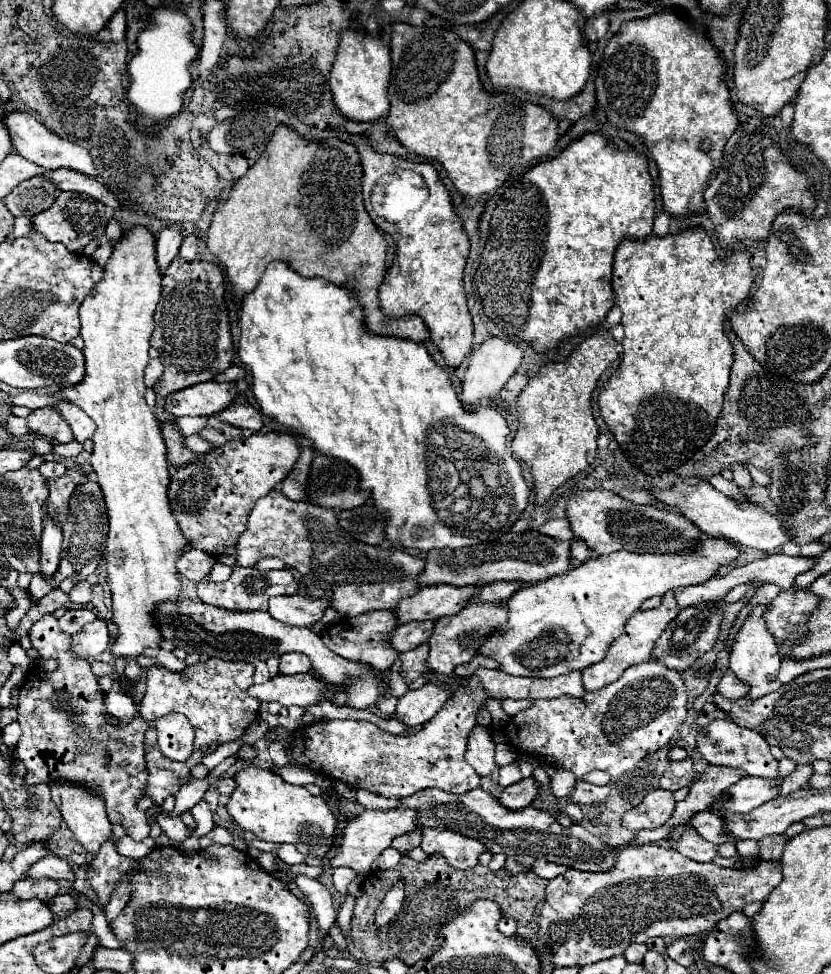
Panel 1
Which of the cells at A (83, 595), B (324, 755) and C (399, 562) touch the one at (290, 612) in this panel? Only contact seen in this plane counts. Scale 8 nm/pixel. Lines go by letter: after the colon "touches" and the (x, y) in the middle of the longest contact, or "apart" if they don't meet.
A: apart
B: apart
C: touches (320, 598)

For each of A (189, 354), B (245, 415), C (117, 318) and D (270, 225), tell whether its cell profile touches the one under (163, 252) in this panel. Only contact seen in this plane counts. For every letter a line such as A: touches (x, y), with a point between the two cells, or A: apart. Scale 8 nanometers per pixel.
A: touches (170, 263)
B: apart
C: touches (155, 257)
D: apart

